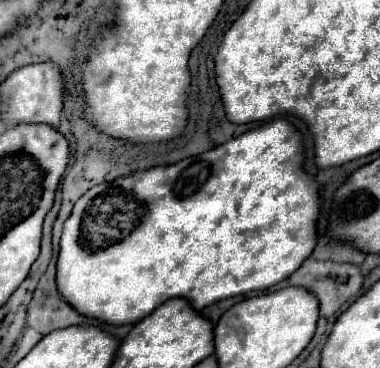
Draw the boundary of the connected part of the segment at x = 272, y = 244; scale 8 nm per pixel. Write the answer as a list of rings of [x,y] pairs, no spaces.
[[[271,119],[259,125],[257,129],[251,129],[241,137],[231,139],[197,157],[181,159],[169,167],[159,165],[147,171],[137,171],[127,177],[119,177],[113,183],[111,181],[99,183],[89,191],[85,191],[81,199],[75,203],[71,217],[63,225],[61,251],[57,259],[57,289],[61,289],[61,297],[65,297],[65,301],[69,301],[69,305],[73,305],[73,309],[77,309],[83,317],[99,319],[107,325],[133,325],[169,299],[187,299],[195,311],[201,311],[211,303],[235,295],[269,289],[279,281],[287,279],[293,271],[297,271],[299,265],[311,255],[317,243],[317,231],[315,231],[317,215],[319,215],[317,185],[301,171],[301,137],[293,131],[293,127],[285,119]]]

